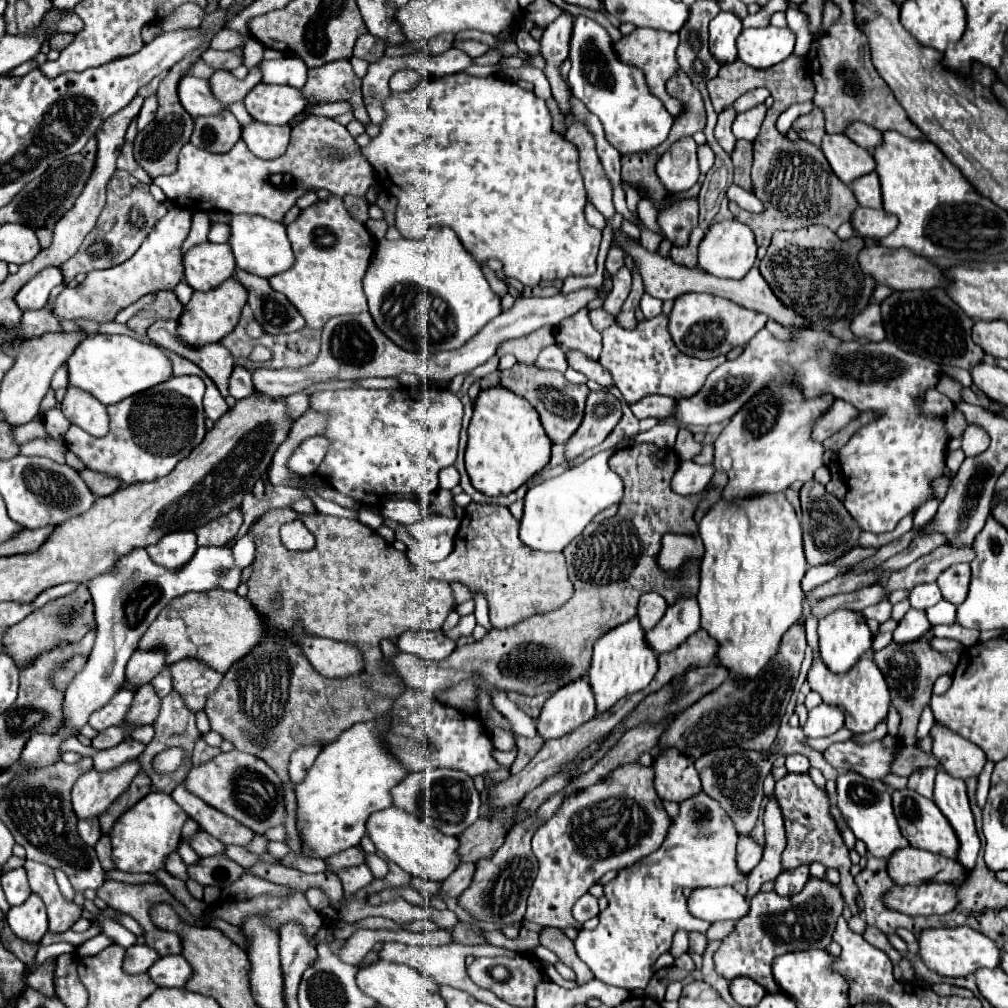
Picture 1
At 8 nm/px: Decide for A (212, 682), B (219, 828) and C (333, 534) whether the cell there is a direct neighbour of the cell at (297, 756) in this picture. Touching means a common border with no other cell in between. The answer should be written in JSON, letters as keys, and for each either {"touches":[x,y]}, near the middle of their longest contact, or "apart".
{"A":"apart","B":"apart","C":{"touches":[291,754]}}

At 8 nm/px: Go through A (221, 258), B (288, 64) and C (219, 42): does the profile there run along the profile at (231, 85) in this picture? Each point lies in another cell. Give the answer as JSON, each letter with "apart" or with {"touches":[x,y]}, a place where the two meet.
{"A":"apart","B":{"touches":[261,71]},"C":"apart"}

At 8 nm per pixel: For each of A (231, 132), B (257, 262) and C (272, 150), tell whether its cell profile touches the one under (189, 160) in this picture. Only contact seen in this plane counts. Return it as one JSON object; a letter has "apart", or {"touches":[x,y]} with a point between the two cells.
{"A":{"touches":[213,152]},"B":{"touches":[259,215]},"C":{"touches":[266,158]}}

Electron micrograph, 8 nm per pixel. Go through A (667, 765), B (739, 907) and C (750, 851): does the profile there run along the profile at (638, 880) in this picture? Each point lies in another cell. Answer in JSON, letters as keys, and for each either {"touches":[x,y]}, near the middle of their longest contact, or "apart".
{"A":{"touches":[690,797]},"B":{"touches":[713,886]},"C":{"touches":[736,859]}}

